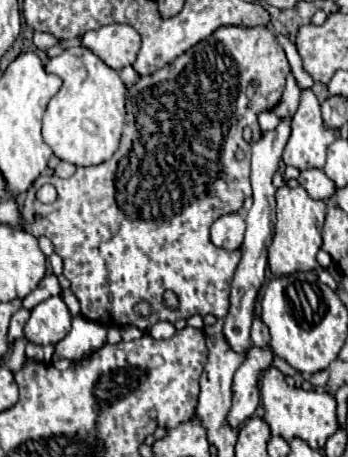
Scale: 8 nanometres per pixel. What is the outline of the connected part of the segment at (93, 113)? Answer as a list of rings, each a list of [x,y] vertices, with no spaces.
[[[82,45],[70,47],[58,57],[52,57],[44,69],[62,79],[60,91],[50,99],[44,113],[44,143],[52,147],[58,159],[78,167],[100,165],[108,161],[120,143],[126,115],[126,87],[118,77],[118,71],[110,69],[100,57]]]

